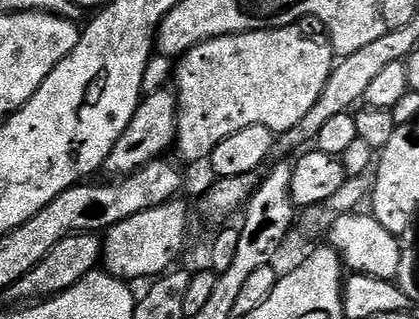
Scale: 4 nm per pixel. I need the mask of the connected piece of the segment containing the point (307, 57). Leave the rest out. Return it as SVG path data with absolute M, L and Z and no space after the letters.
M295 25L216 37L196 45L177 60L178 72L172 87L178 96L176 152L183 164L209 160L224 137L232 137L232 133L240 133L240 129L248 129L248 125L264 125L270 131L281 133L304 121L308 109L312 109L320 93L324 93L324 85L336 62L330 38L321 30L309 31L306 27L309 26Z

